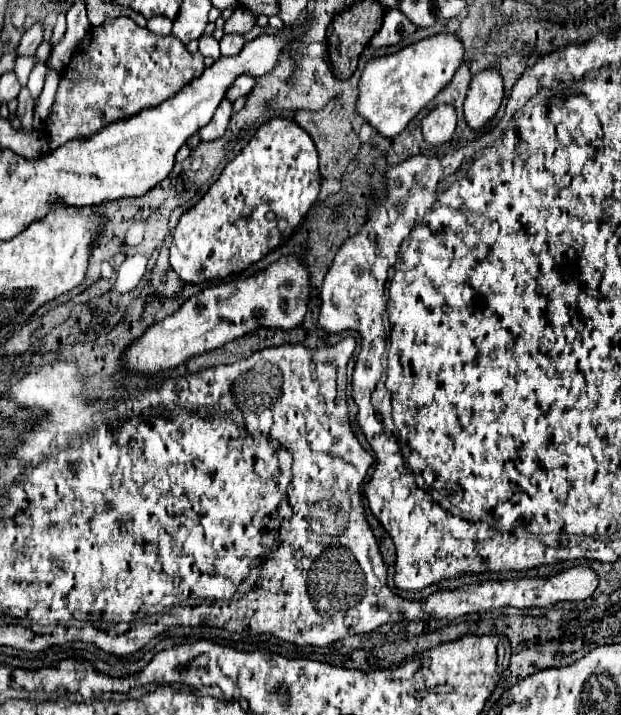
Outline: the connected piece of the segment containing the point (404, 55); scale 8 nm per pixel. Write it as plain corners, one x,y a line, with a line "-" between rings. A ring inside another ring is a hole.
436,34
414,42
394,54
374,56
366,62
354,112
362,116
378,134
396,136
408,122
436,98
436,94
452,80
462,62
462,42
456,34

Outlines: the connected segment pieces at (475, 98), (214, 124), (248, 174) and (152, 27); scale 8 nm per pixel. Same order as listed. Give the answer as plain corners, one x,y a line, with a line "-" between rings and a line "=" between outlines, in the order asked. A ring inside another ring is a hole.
486,68
472,76
464,100
464,116
468,126
484,126
500,108
502,76
498,68
=
224,98
222,104
218,106
218,110
214,112
212,120
198,130
200,138
202,140
216,140
216,138
220,138
226,132
230,116
232,116
232,102
228,98
=
268,120
202,200
180,216
170,246
174,272
188,284
200,284
250,268
292,236
316,202
318,190
318,152
308,132
294,120
=
154,16
154,20
148,20
148,30
160,36
166,36
172,32
172,22
166,20
166,16

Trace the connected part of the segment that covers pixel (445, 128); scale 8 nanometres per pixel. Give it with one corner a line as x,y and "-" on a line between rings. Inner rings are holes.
438,104
422,120
422,134
428,144
444,144
452,140
456,130
456,110
450,104

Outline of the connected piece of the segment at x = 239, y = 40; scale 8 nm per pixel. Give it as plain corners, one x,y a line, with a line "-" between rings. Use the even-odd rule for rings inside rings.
224,34
220,40
220,52
222,56
234,56
242,50
244,36
242,34

